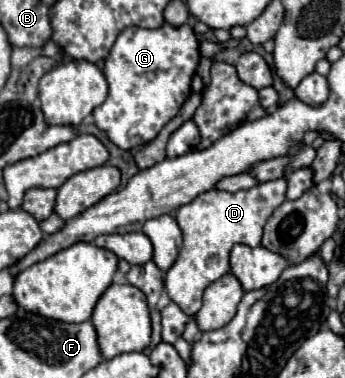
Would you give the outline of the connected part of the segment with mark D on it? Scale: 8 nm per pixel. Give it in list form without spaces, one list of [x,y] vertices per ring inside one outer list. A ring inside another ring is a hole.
[[[278,177],[266,183],[258,183],[252,189],[226,193],[218,189],[210,189],[200,193],[188,205],[178,209],[176,221],[180,229],[186,229],[186,241],[180,249],[178,259],[166,271],[166,293],[168,297],[188,315],[198,313],[202,305],[202,293],[212,283],[218,281],[222,275],[230,271],[228,253],[236,243],[250,243],[260,245],[262,227],[266,225],[268,217],[280,207],[286,199],[286,177]]]

